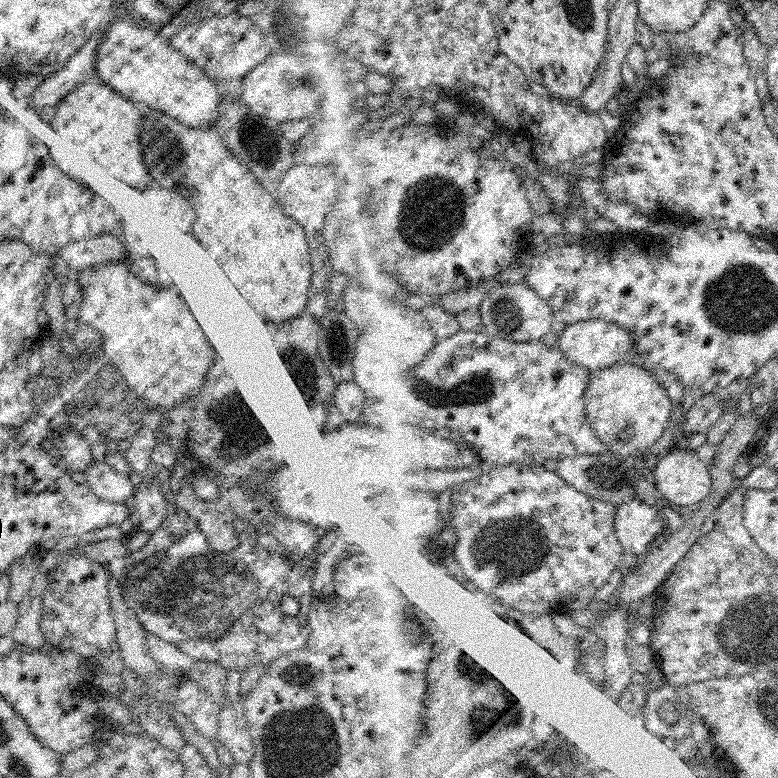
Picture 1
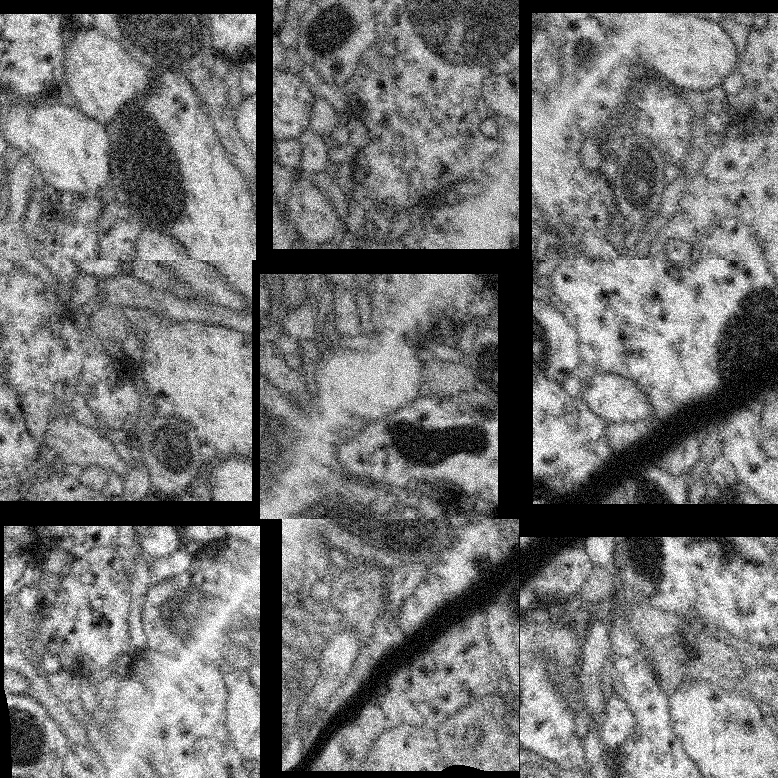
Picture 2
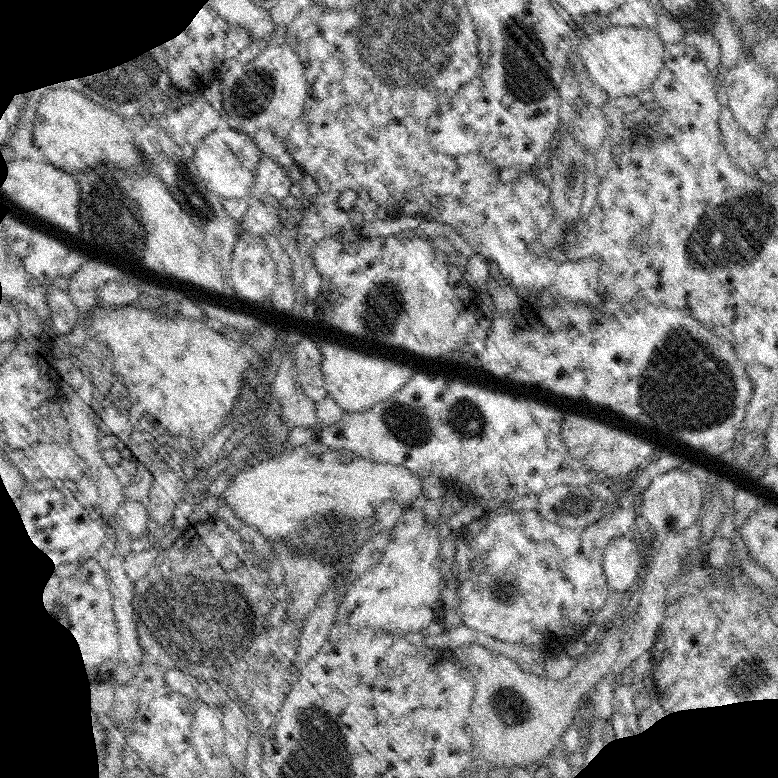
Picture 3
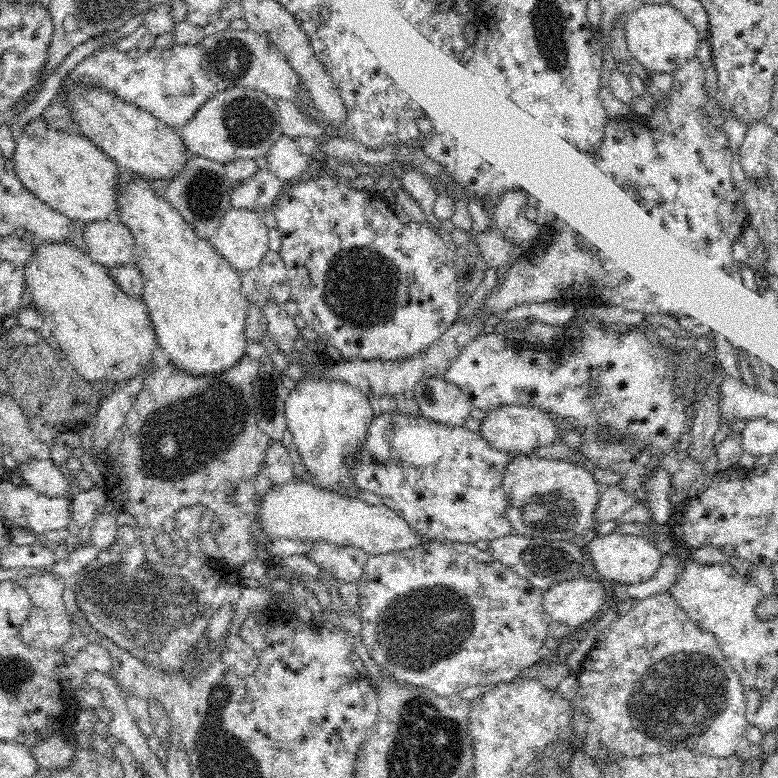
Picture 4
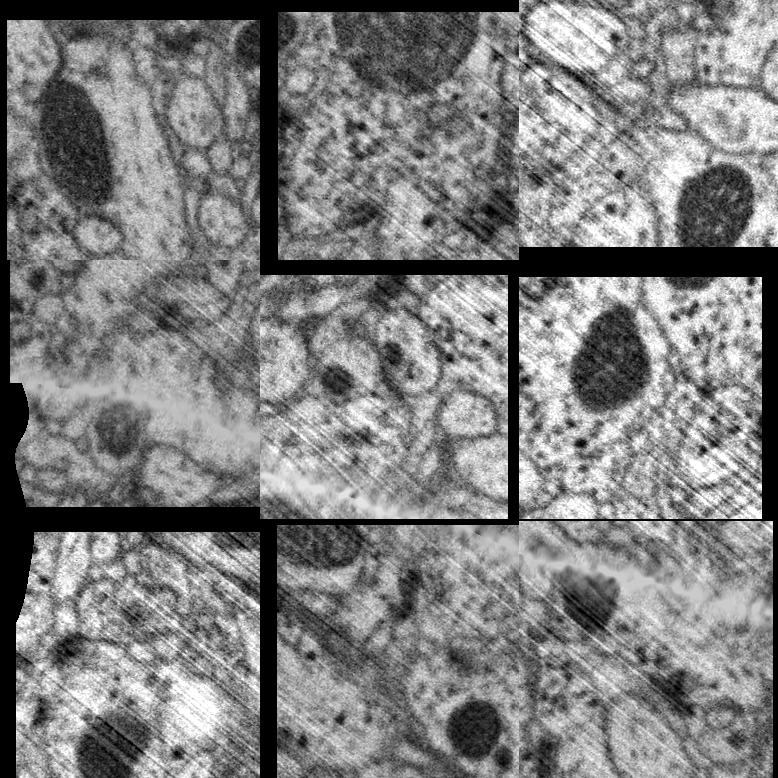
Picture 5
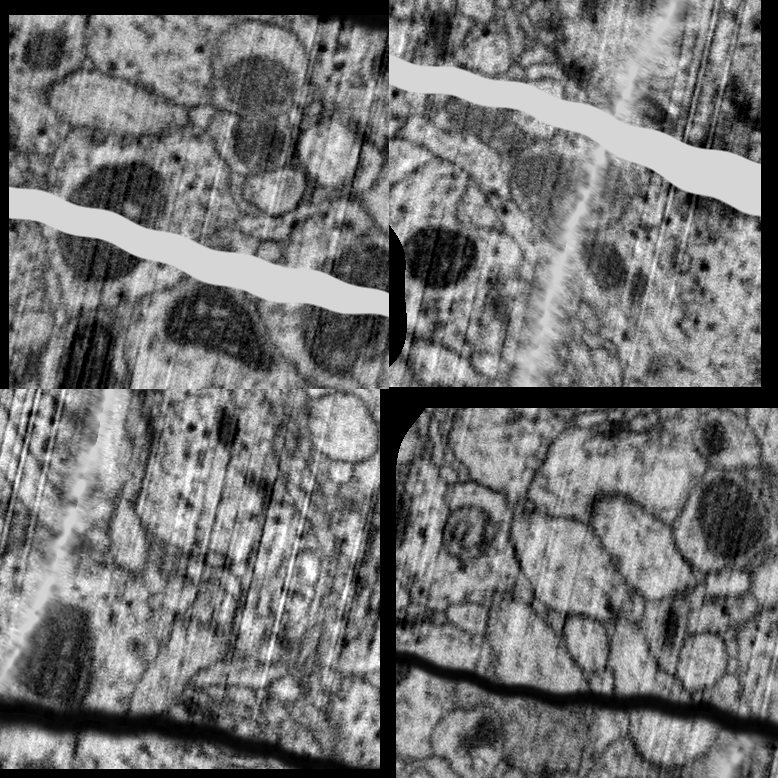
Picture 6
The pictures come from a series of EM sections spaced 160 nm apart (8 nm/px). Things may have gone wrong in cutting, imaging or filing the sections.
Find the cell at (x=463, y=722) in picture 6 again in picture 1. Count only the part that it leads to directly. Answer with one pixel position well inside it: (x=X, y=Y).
(x=74, y=450)

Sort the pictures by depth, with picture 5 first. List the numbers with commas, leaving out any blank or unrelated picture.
5, 2, 3, 1, 4, 6

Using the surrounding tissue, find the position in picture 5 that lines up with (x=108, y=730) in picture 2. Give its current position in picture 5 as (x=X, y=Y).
(x=45, y=714)

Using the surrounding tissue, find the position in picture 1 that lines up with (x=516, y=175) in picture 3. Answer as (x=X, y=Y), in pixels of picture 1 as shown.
(x=560, y=96)

